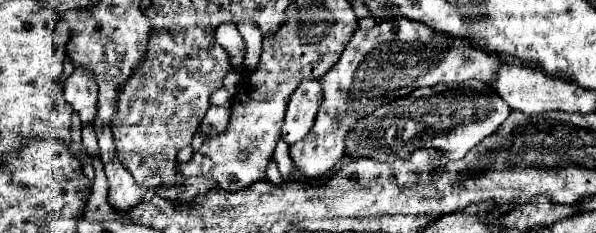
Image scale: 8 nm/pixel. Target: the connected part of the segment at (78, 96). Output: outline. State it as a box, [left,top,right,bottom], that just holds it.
[64,70,98,126]

